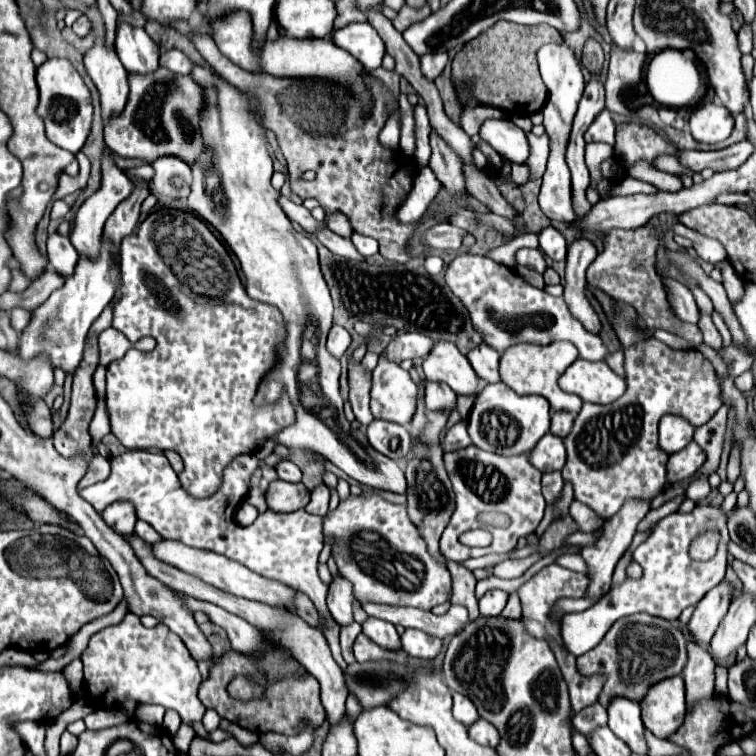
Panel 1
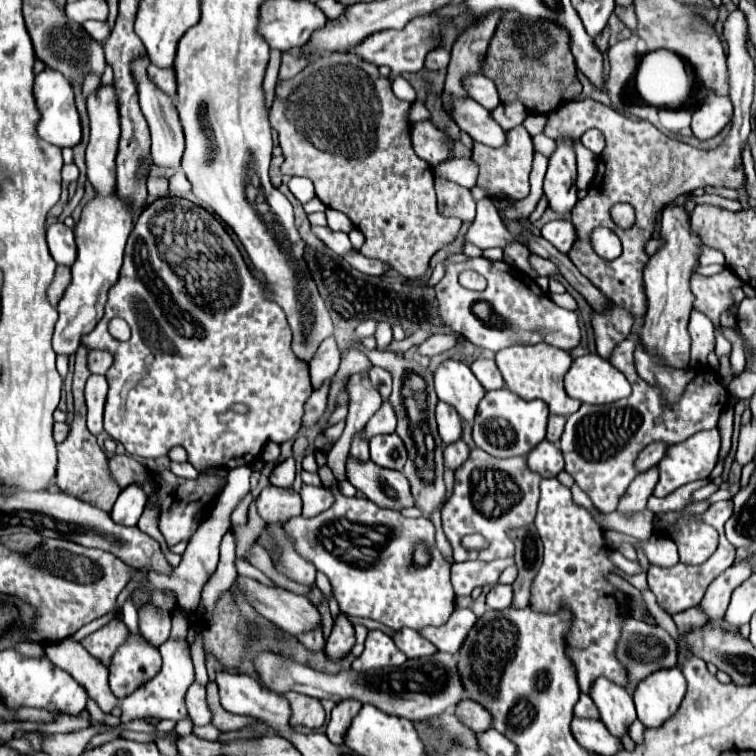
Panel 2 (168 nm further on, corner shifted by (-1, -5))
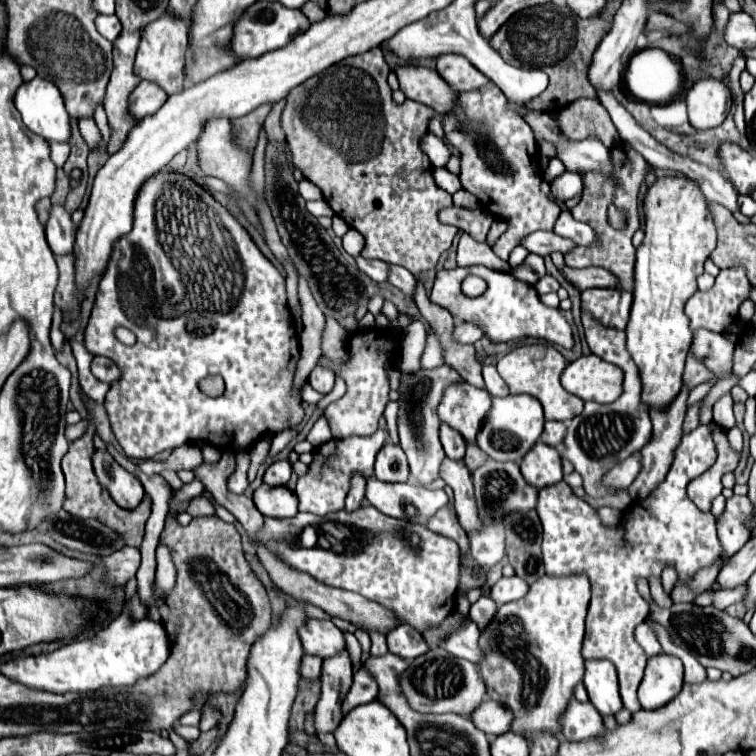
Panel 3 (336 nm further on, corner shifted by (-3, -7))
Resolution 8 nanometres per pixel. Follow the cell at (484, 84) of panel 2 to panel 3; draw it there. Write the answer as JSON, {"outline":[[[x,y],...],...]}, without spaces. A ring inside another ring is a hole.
{"outline":[[[450,53],[450,55],[440,55],[436,61],[440,77],[460,93],[482,89],[489,82],[486,76],[476,71],[472,63],[468,63],[466,57]]]}

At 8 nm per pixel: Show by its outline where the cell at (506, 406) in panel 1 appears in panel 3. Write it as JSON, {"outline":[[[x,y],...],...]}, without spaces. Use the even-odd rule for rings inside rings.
{"outline":[[[506,395],[492,397],[492,409],[488,411],[482,429],[476,437],[478,447],[496,461],[514,461],[520,463],[532,445],[540,439],[544,429],[544,413],[540,401],[530,395]]]}

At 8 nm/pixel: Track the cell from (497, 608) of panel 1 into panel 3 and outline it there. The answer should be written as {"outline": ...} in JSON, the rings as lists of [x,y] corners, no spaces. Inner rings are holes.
{"outline":[[[502,577],[494,587],[492,587],[492,599],[498,605],[510,603],[510,601],[518,601],[520,597],[524,597],[524,593],[528,591],[528,585],[524,579],[520,577]]]}

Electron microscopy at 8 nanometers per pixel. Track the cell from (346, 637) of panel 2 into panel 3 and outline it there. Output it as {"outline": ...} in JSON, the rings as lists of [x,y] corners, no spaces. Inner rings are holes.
{"outline":[[[340,651],[322,663],[322,695],[316,705],[316,731],[332,733],[340,721],[340,705],[352,685],[352,661],[348,651]]]}

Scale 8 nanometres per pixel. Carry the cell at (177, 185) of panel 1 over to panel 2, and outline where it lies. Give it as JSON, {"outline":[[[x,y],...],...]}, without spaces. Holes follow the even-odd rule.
{"outline":[[[142,57],[138,61],[132,63],[132,73],[138,81],[138,95],[140,95],[140,109],[148,121],[150,127],[150,135],[152,135],[152,159],[156,165],[168,165],[172,169],[180,169],[180,161],[182,161],[182,153],[184,153],[184,133],[178,121],[178,113],[174,107],[174,99],[164,95],[146,75],[146,67],[150,65],[148,57]]]}

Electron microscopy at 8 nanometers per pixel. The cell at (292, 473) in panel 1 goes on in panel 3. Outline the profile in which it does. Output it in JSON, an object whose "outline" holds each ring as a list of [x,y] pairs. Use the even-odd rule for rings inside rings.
{"outline":[[[274,461],[264,473],[264,483],[270,487],[280,487],[290,481],[290,475],[292,475],[292,465],[288,461]]]}

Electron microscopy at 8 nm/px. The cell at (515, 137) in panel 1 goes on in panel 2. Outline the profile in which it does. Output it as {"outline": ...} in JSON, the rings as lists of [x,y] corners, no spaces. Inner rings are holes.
{"outline":[[[458,99],[450,115],[454,115],[454,123],[474,141],[486,143],[490,147],[500,147],[506,141],[504,129],[492,119],[490,111],[486,111],[474,99]]]}

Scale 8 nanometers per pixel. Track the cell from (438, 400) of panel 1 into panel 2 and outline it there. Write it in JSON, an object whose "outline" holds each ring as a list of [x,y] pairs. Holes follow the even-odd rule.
{"outline":[[[438,401],[436,421],[438,421],[438,431],[444,445],[450,445],[462,437],[462,423],[460,423],[458,413],[454,413],[454,407],[448,407],[446,403]]]}

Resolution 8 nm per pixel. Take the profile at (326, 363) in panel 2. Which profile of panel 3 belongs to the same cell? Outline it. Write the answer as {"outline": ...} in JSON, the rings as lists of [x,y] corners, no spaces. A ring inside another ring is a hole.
{"outline":[[[316,365],[308,377],[308,383],[320,391],[320,393],[330,393],[332,387],[334,387],[334,371],[326,365]]]}

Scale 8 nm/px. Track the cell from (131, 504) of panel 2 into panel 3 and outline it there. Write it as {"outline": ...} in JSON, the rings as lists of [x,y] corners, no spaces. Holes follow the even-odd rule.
{"outline":[[[96,449],[94,469],[96,469],[98,481],[102,481],[102,485],[108,487],[116,505],[120,505],[126,511],[132,511],[142,503],[144,487],[140,479],[128,473],[124,467],[120,467],[108,451]]]}

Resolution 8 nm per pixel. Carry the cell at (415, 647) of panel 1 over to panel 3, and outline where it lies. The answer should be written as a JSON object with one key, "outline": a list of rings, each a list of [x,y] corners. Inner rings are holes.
{"outline":[[[398,625],[396,629],[392,629],[388,633],[386,639],[388,639],[388,651],[406,661],[416,659],[430,649],[426,639],[422,637],[422,633],[412,629],[410,625]]]}

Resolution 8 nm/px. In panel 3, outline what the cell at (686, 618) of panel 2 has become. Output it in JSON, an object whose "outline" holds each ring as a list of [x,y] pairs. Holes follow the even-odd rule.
{"outline":[[[740,585],[740,589],[734,589],[734,591],[714,591],[712,605],[718,609],[726,609],[728,605],[738,603],[740,597],[744,597],[744,585]]]}

